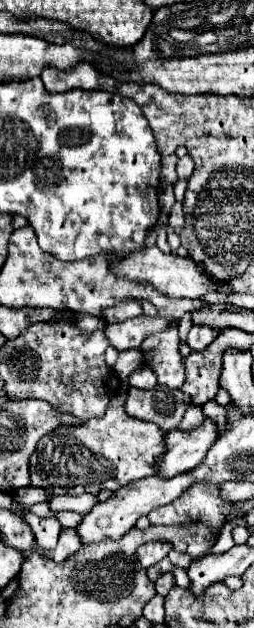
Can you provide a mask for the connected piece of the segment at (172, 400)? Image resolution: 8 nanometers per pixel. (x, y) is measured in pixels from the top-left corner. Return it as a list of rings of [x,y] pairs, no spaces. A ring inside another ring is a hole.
[[[132,387],[126,399],[126,413],[134,419],[150,421],[158,425],[162,431],[176,429],[184,417],[184,411],[190,407],[190,397],[180,389],[166,389],[166,387],[152,387],[148,391]]]

